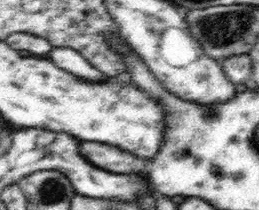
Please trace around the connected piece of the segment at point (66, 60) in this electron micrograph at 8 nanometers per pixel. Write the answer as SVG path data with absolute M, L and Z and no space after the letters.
M55 47L47 56L52 63L85 81L106 82L110 78L89 64L79 52L67 47Z

